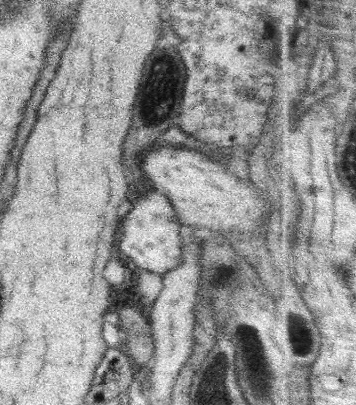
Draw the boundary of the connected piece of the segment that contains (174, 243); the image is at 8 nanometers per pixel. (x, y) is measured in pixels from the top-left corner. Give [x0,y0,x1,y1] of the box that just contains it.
[118,189,184,276]

